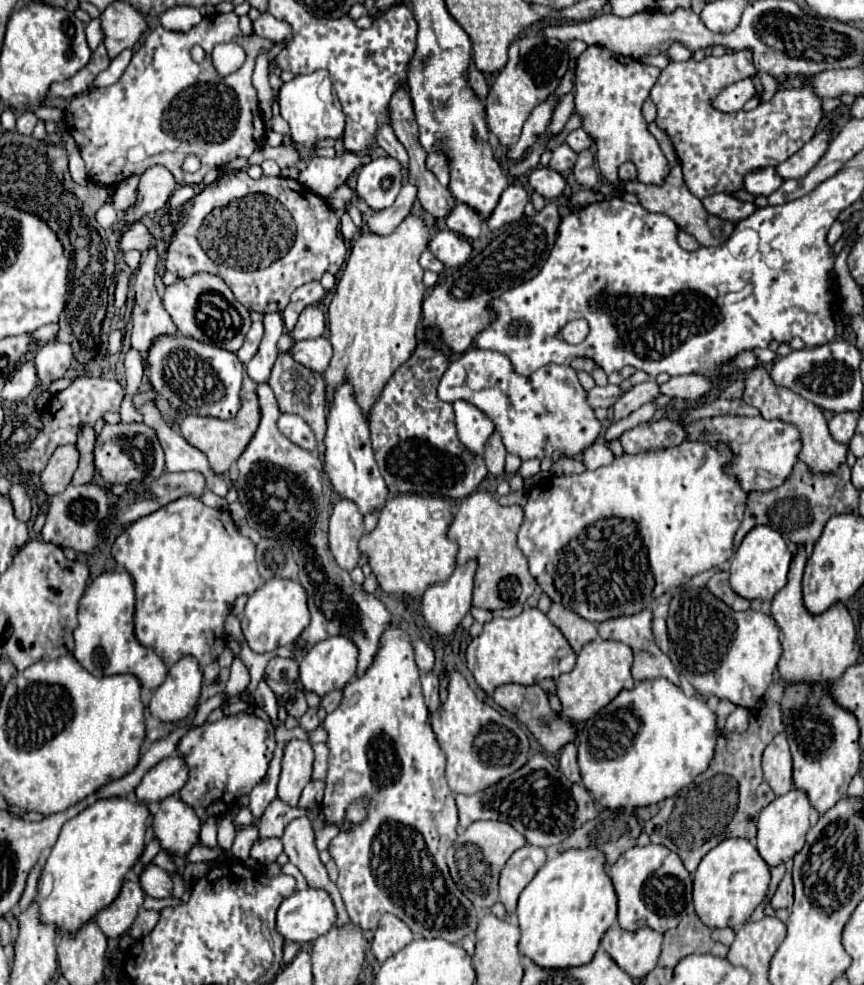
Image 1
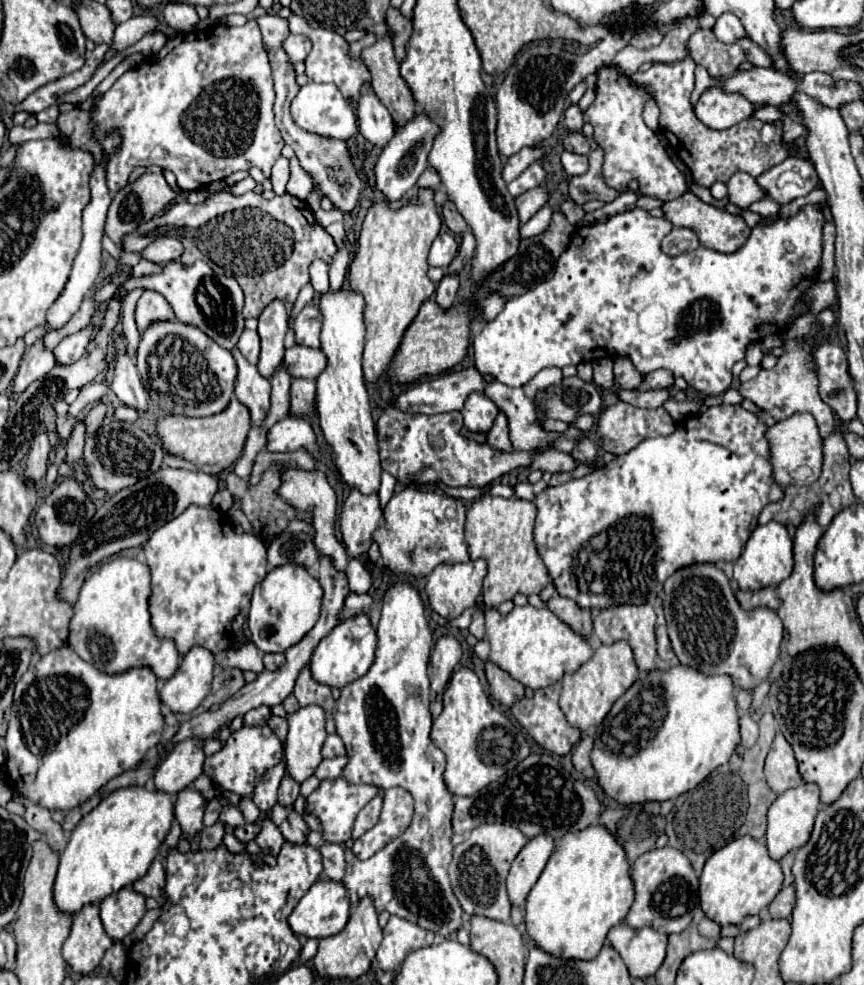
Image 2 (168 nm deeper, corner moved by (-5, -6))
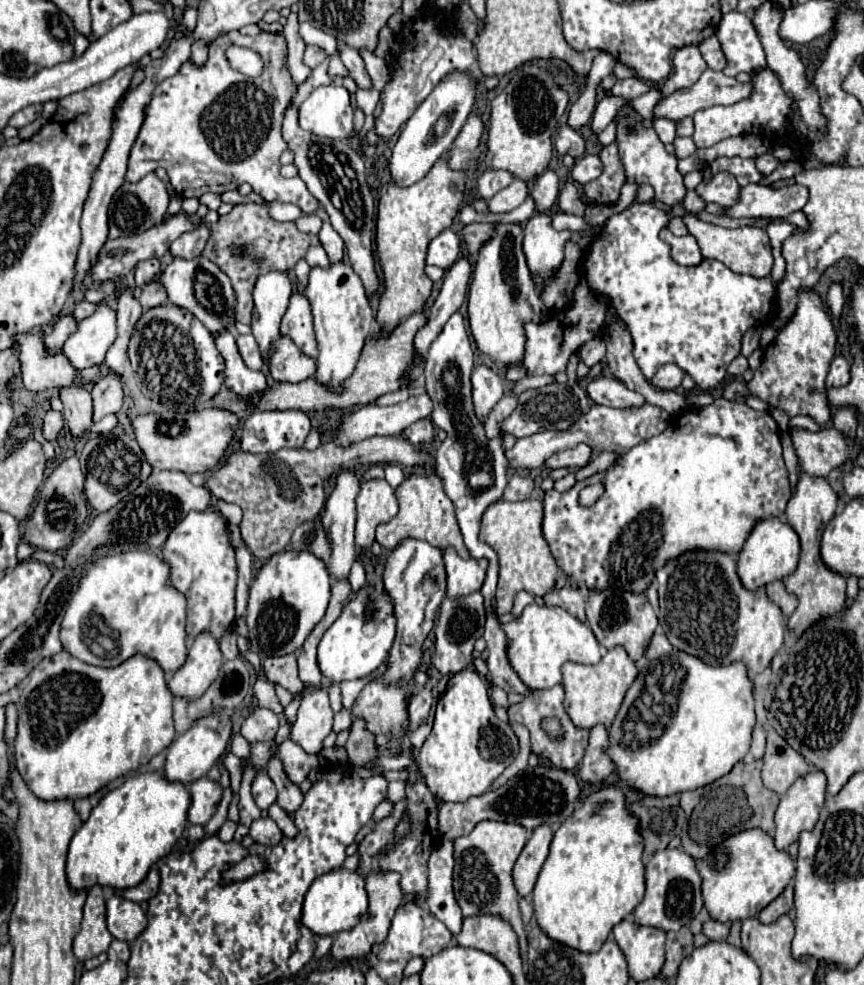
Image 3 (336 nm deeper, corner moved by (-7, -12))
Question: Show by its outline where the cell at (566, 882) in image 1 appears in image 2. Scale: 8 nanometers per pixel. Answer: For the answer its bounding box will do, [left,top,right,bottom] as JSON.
[524,824,634,960]

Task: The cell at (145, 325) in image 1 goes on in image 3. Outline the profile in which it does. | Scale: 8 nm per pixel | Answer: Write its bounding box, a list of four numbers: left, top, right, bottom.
[140,276,168,310]

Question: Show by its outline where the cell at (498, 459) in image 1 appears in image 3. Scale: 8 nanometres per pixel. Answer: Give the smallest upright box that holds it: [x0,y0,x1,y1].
[484,394,516,438]

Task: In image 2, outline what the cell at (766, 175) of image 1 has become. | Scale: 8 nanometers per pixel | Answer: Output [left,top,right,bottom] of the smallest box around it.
[726,172,764,208]

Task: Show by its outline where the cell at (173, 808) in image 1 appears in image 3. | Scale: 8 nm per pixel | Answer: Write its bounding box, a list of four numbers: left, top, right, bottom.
[188,778,222,826]

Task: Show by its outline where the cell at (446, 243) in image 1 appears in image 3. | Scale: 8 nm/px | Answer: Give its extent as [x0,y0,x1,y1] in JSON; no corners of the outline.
[426,228,460,270]

